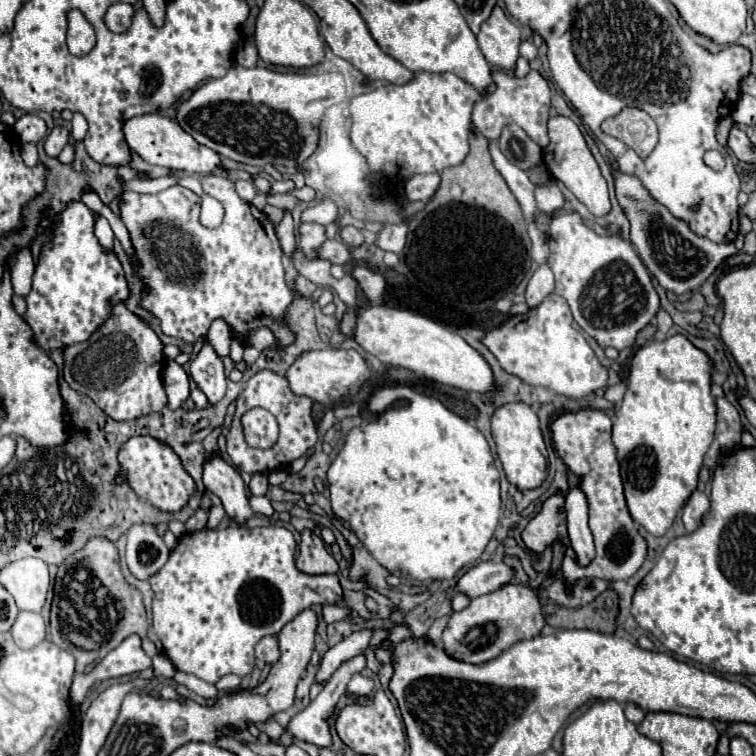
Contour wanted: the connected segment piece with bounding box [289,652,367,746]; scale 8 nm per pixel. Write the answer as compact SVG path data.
M363 652L357 654L355 658L343 662L335 670L335 674L329 678L323 692L303 712L299 712L291 720L289 732L295 738L311 742L315 746L329 746L331 744L331 734L329 734L327 718L333 714L333 708L335 708L339 696L345 692L353 674L365 670L365 664L367 664L367 658L365 658Z

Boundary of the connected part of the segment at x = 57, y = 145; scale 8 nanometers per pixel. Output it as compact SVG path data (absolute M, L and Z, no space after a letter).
M55 126L51 134L45 138L45 154L51 158L57 158L67 142L69 142L69 132L61 126Z

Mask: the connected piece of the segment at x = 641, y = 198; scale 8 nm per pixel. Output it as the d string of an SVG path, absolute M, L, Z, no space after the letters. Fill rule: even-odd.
M613 172L613 176L615 176L617 200L627 212L627 218L631 220L631 242L637 248L649 272L655 274L655 278L665 290L675 294L697 290L725 258L737 254L731 242L715 244L703 236L693 234L685 222L671 216L671 212L665 206L657 204L649 196L649 192L643 188L637 176L627 176L623 172Z

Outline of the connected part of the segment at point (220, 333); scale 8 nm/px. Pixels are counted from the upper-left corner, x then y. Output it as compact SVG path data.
M215 320L207 332L207 340L213 344L215 352L223 358L229 354L229 348L231 348L231 332L229 332L229 326L225 324L225 320Z

